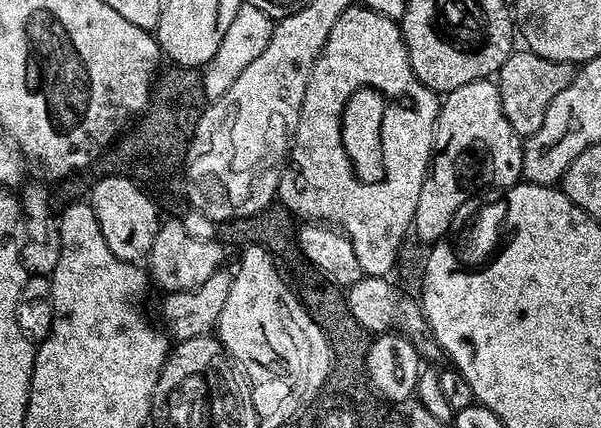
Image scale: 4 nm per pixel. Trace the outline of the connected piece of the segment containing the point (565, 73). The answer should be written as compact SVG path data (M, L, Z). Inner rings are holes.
M528 48L514 49L495 75L497 91L503 104L503 116L507 116L511 128L515 128L515 132L522 136L539 132L551 100L555 100L555 96L559 96L559 92L571 84L574 73L574 63L547 60Z

